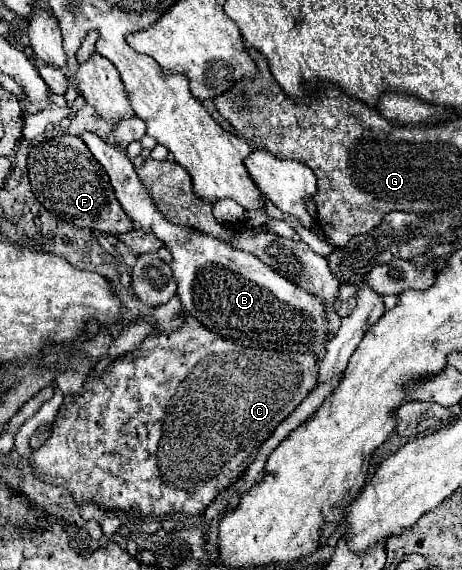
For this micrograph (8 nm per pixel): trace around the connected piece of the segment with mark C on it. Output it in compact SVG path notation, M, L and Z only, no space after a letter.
M185 316L185 324L167 334L151 334L147 336L139 348L125 354L121 360L113 362L109 372L103 372L97 378L89 378L79 396L67 396L63 406L75 406L75 410L61 410L57 416L57 424L53 426L51 438L39 448L31 452L33 464L37 464L45 474L49 484L63 484L75 498L77 504L83 500L93 500L101 508L119 508L133 514L167 514L167 512L187 512L201 514L209 502L217 498L221 490L231 486L247 466L255 460L259 446L273 434L273 430L297 408L297 404L307 396L307 392L315 386L317 378L317 358L313 354L283 354L283 352L267 352L259 348L243 348L237 346L235 340L225 340L215 332L201 326L193 316Z

